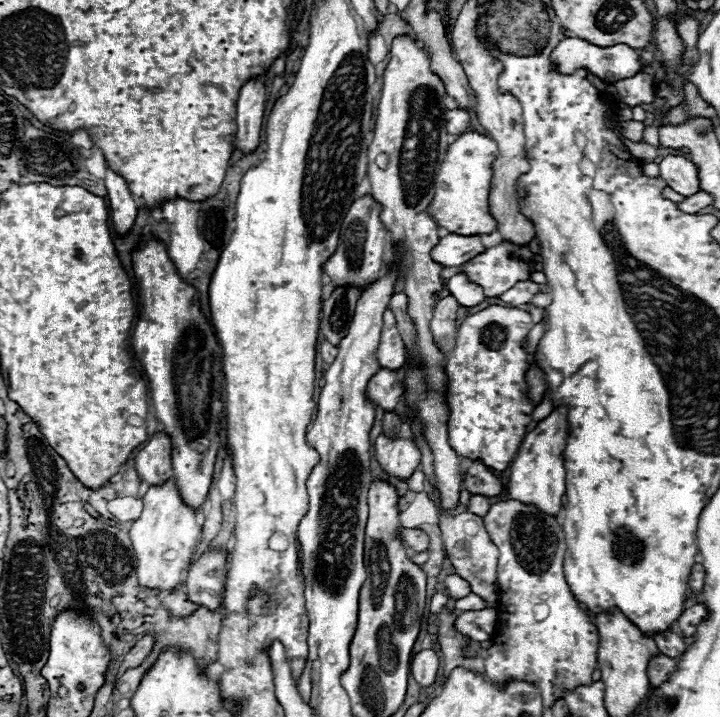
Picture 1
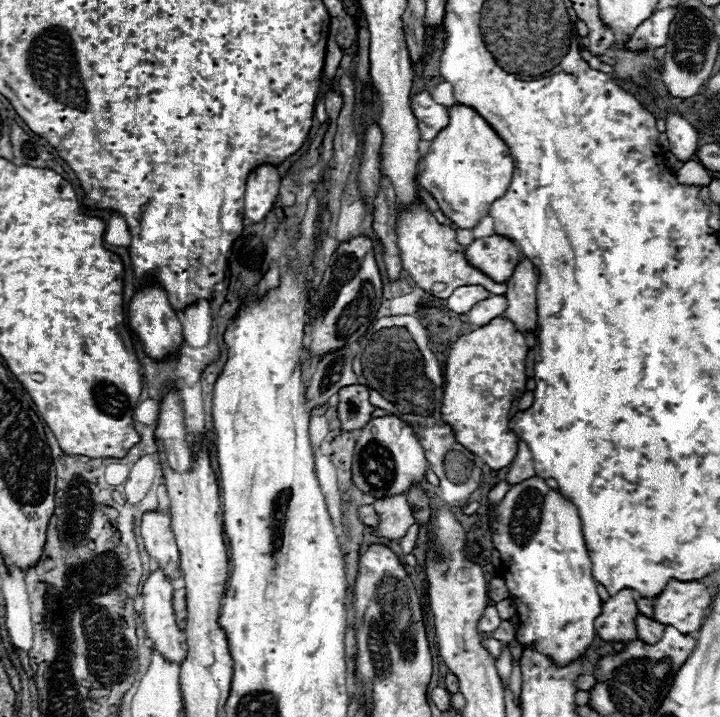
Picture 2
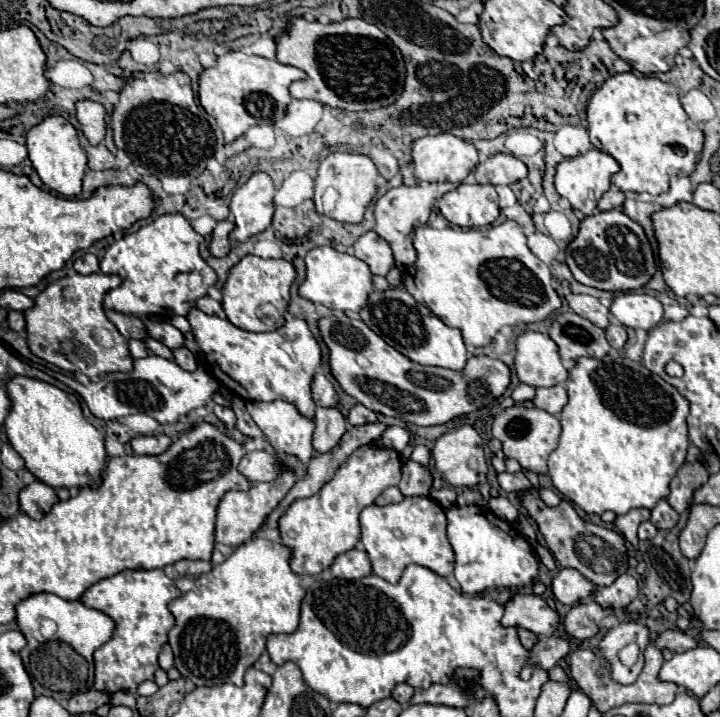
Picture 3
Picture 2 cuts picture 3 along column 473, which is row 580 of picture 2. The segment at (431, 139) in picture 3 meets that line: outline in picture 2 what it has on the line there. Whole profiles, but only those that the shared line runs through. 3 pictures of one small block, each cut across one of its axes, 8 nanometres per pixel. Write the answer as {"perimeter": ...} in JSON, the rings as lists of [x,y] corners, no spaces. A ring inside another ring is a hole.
{"perimeter":[[[160,566],[150,572],[150,576],[146,578],[144,586],[142,586],[142,596],[144,596],[144,628],[148,638],[154,642],[154,648],[168,660],[176,660],[182,662],[186,658],[186,634],[184,630],[178,628],[176,624],[176,616],[174,616],[174,606],[172,606],[172,596],[174,596],[174,588],[172,582],[164,576],[164,572],[160,570]]]}

